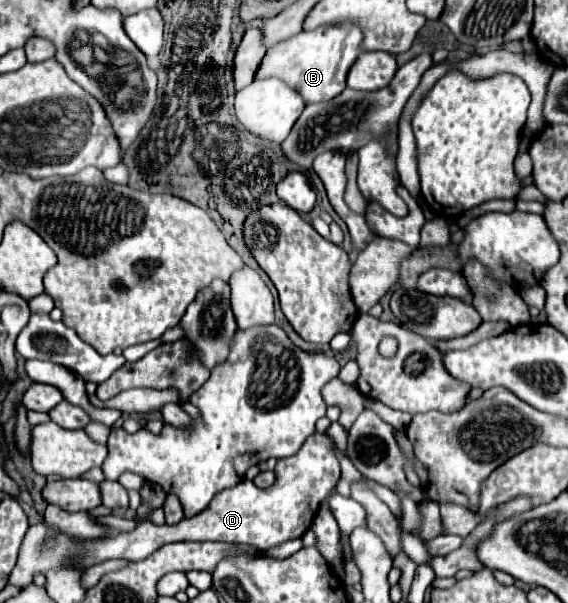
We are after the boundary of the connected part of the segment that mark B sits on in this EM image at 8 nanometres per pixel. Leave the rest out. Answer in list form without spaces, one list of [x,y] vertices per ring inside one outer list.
[[[332,24],[310,32],[298,32],[290,40],[284,40],[266,52],[266,58],[262,58],[262,64],[258,66],[256,78],[280,78],[284,84],[294,88],[306,104],[332,100],[344,90],[346,74],[360,54],[360,44],[362,32],[354,24]]]

